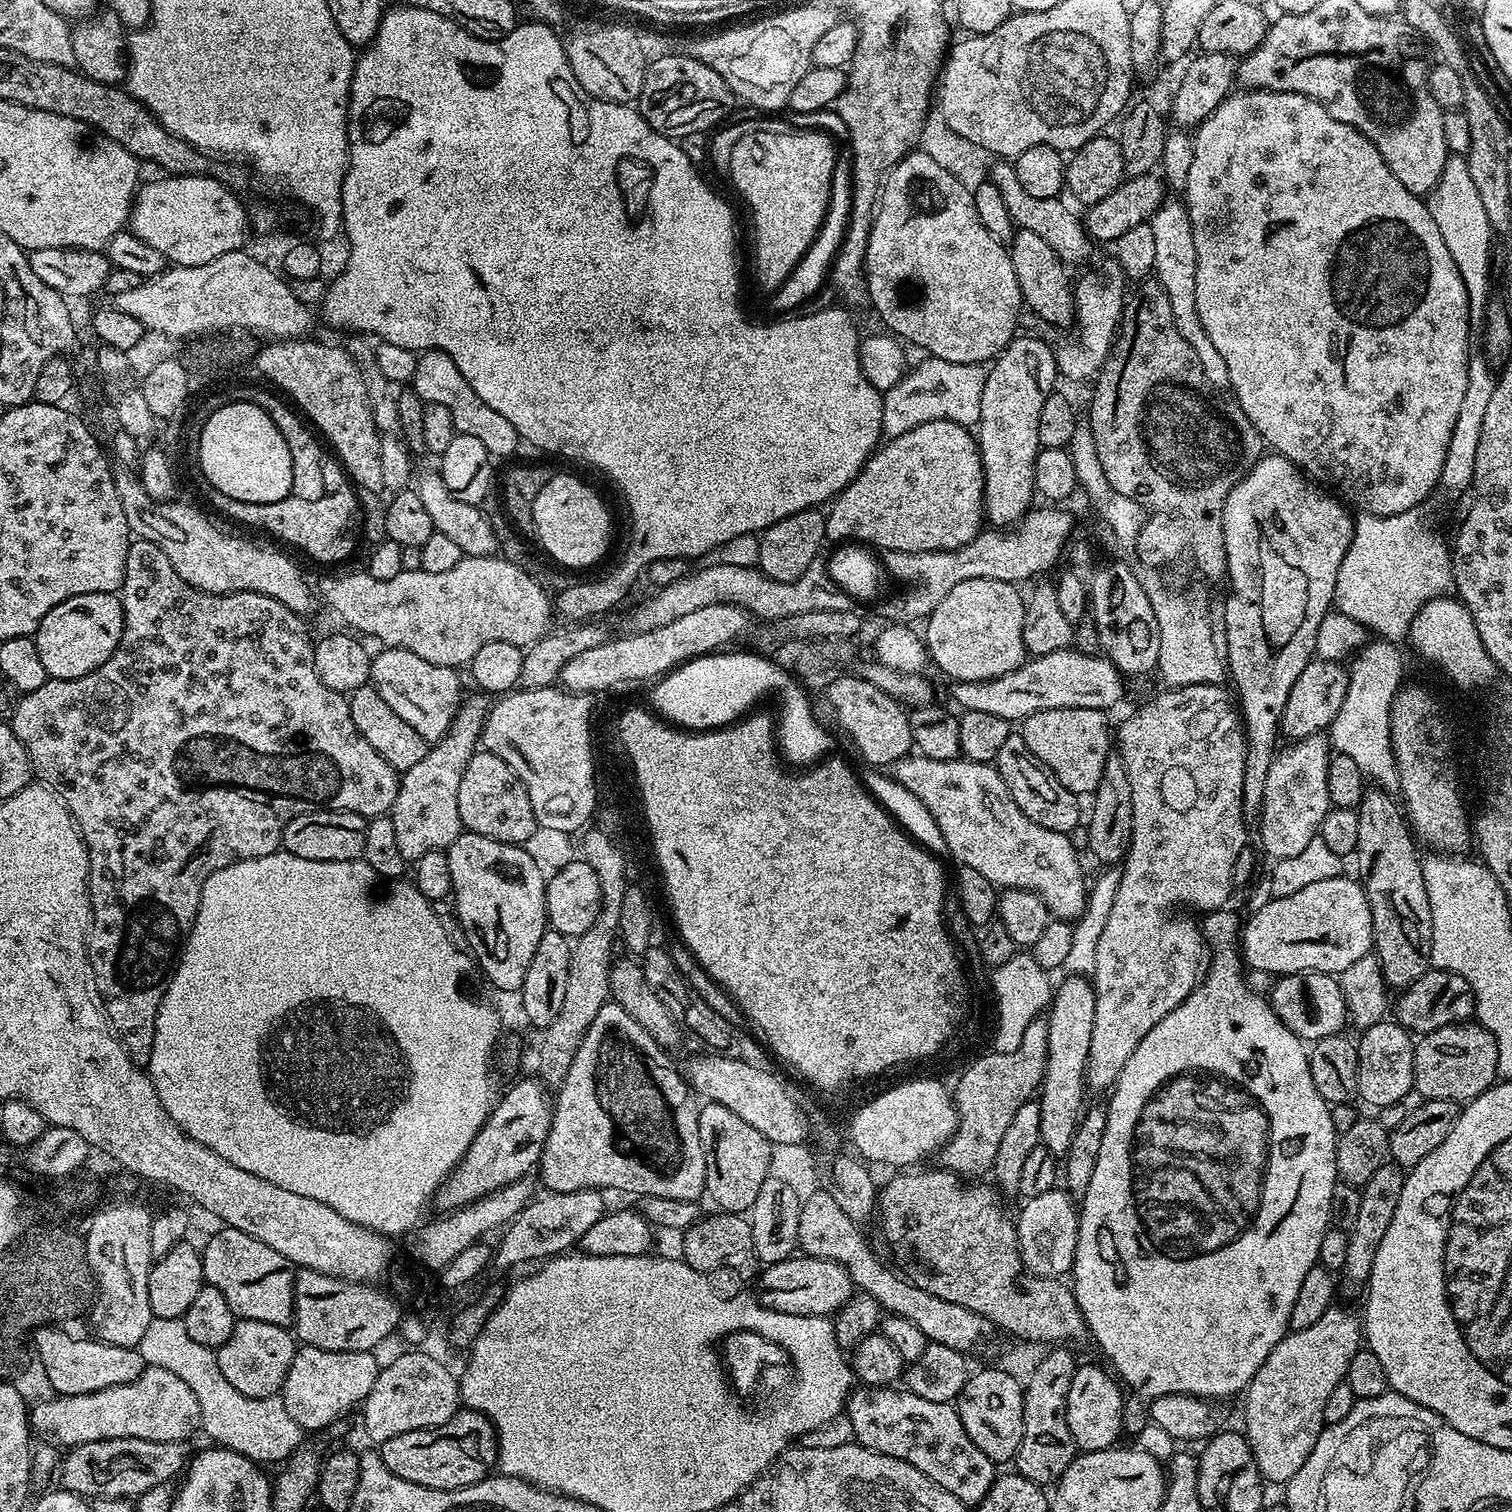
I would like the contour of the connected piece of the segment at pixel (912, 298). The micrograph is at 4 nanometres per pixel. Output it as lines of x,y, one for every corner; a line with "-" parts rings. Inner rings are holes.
913,150
903,156
896,163
884,179
883,188
880,190
879,203
870,230
868,245
864,252
864,276
867,284
867,299
872,302
872,308
880,315
880,320
885,324
891,335
907,342
909,345
917,344
925,348
928,356
937,356
946,362
959,364
987,365
1003,352
1004,347
1017,335
1016,319
1022,312
1020,287
1018,278
1014,278
1014,266
1009,249
1001,241
994,239
990,230
982,226
982,218
978,218
978,210
974,206
972,197
973,189
967,188
954,174
944,170
935,159
921,150

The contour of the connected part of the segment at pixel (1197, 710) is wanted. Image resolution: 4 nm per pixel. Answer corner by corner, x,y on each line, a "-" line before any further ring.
1195,684
1164,690
1161,696
1142,705
1133,716
1126,717
1120,724
1120,733
1117,736
1115,733
1115,743
1116,740
1120,743
1118,754
1122,762
1126,762
1130,774
1134,826
1128,854
1120,868
1114,906
1110,906
1110,918
1106,918
1102,938
1098,938
1094,970
1090,973
1096,992
1094,1034
1090,1034
1086,1069
1086,1084
1091,1091
1093,1088
1100,1092
1115,1085
1122,1074
1122,1066
1126,1066
1130,1054
1138,1050
1138,1042
1142,1042
1170,1010
1177,1008
1201,979
1202,961
1206,956
1203,931
1190,917
1176,911
1193,908
1207,914
1220,910
1229,903
1234,891
1234,861
1249,843
1249,829
1242,814
1246,746
1242,717
1226,689
1218,684

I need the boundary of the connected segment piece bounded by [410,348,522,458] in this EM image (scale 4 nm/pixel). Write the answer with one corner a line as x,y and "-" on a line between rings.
432,348
428,352
421,352
416,357
416,369
410,381
411,391
419,394
425,404
437,404
446,406
450,410
450,419
454,421
457,433
470,434
470,438
478,438
482,446
494,458
500,456
512,456
516,452
516,447
521,447
522,441
518,430
498,414
498,410
490,410
474,390
470,390
470,382
462,378
462,370
454,366
454,358
450,354
439,352
438,349

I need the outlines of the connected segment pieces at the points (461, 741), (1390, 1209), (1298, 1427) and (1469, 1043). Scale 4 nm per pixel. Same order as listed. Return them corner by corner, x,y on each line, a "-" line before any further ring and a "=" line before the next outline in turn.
475,695
461,703
450,730
429,747
422,762
410,766
410,770
400,776
398,798
394,798
390,815
398,837
398,850
402,850
405,862
414,862
430,850
447,850
460,837
462,825
458,814
458,786
462,786
462,774
481,743
480,731
484,728
490,707
483,695
=
1386,1162
1360,1188
1362,1206
1358,1210
1358,1219
1354,1226
1347,1229
1350,1246
1346,1249
1346,1262
1342,1269
1342,1284
1348,1288
1363,1289
1370,1278
1370,1270
1374,1266
1374,1254
1378,1254
1378,1246
1382,1246
1382,1237
1390,1226
1390,1218
1394,1218
1394,1210
1398,1207
1398,1198
1402,1198
1402,1186
1406,1172
1399,1164
=
1333,1306
1314,1322
1314,1326
1306,1326
1306,1330
1289,1331
1288,1335
1270,1350
1266,1362
1254,1374
1243,1393
1244,1425
1242,1431
1248,1437
1248,1445
1256,1459
1256,1465
1261,1477
1269,1485
1283,1486
1288,1483
1298,1470
1302,1470
1306,1458
1310,1458
1317,1451
1326,1427
1322,1418
1322,1409
1326,1407
1326,1398
1330,1398
1330,1390
1334,1386
1344,1383
1344,1375
1350,1366
1350,1358
1362,1348
1362,1324
1348,1312
1343,1312
1339,1306
=
1461,1022
1442,1026
1421,1035
1414,1047
1415,1095
1424,1100
1454,1100
1467,1102
1481,1096
1498,1080
1498,1046
1494,1034
1479,1022

